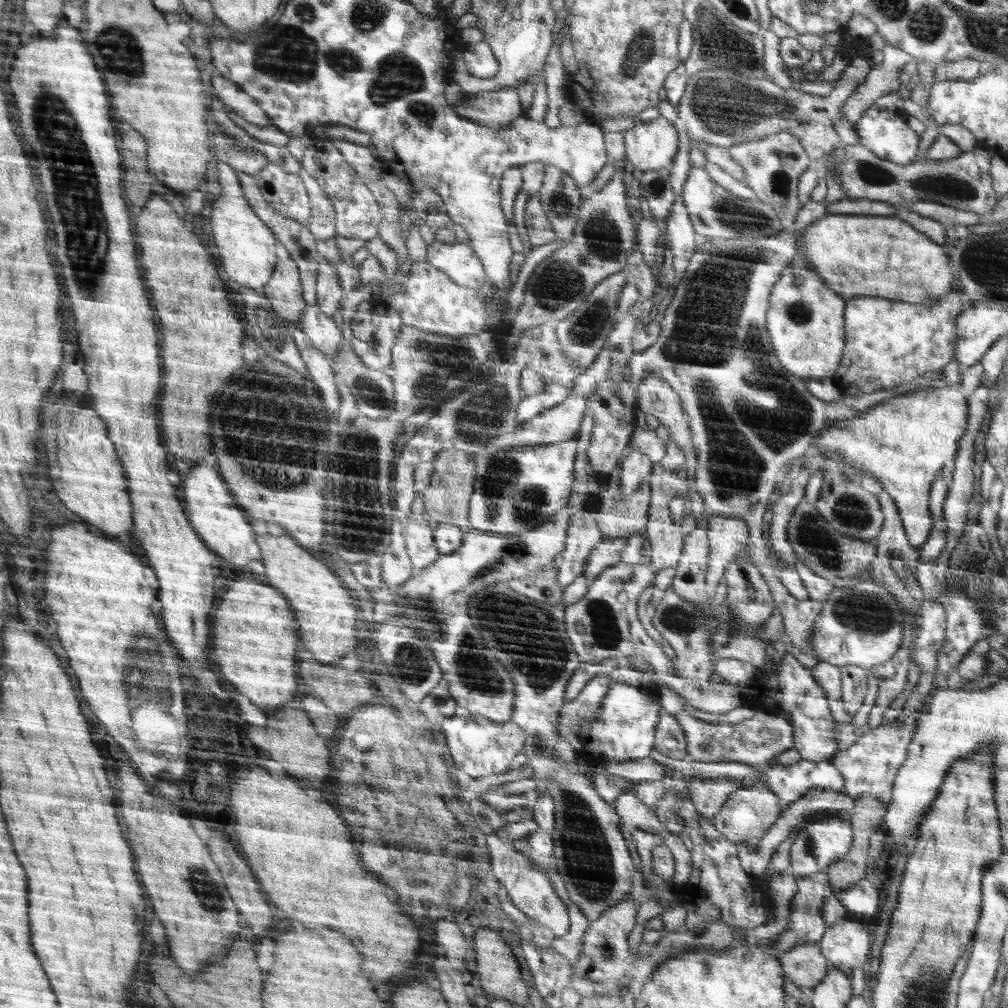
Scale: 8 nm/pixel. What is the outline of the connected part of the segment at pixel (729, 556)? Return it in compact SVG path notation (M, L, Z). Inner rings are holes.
M710 516L708 518L708 570L706 572L706 584L713 593L722 582L726 565L732 560L744 555L750 536L748 524L745 520L736 516Z

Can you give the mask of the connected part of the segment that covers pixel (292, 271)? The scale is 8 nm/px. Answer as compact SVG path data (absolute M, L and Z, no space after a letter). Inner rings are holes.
M294 260L276 262L270 280L261 291L270 301L273 311L290 324L296 324L300 330L300 316L307 304L302 296L299 269Z

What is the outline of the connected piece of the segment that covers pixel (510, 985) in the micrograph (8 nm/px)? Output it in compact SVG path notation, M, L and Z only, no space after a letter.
M478 930L474 936L474 946L476 946L476 954L478 954L478 958L476 958L478 968L476 970L480 974L480 984L488 997L504 998L508 1002L515 1003L516 1006L529 1007L526 982L518 970L518 962L514 960L514 956L508 950L508 946L504 944L504 940L500 940L500 936L496 932Z

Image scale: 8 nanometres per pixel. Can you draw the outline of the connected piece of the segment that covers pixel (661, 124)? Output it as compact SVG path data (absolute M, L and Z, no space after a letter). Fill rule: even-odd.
M662 115L656 120L637 122L623 134L626 160L636 167L636 174L670 167L678 153L678 131Z

